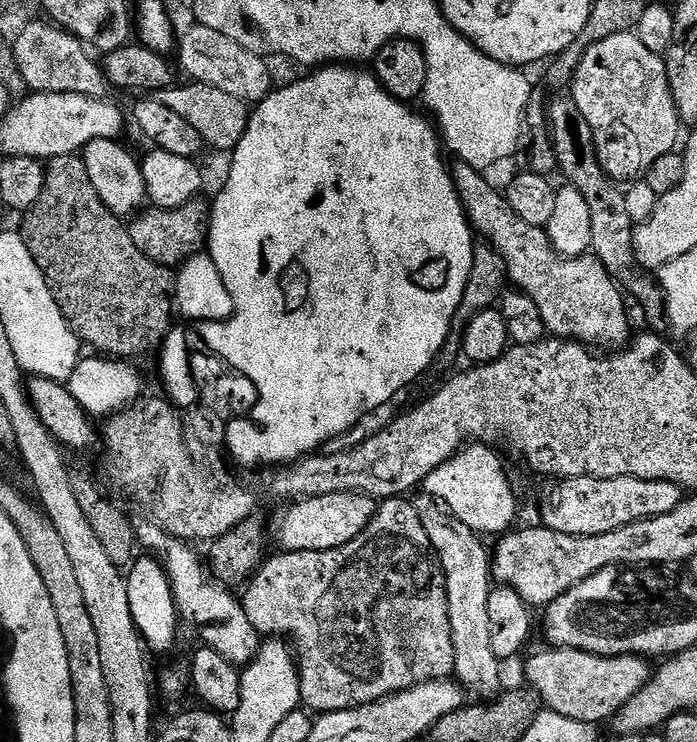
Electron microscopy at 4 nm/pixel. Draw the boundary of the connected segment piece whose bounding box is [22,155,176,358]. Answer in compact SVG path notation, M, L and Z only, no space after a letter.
M79 155L59 156L58 158L47 161L44 170L42 194L38 197L38 202L34 202L34 206L23 213L22 220L24 220L22 235L26 246L30 250L34 262L38 262L38 270L42 270L42 274L50 286L50 290L54 294L54 298L58 302L58 306L62 310L66 322L72 328L72 333L81 342L87 345L87 347L89 344L90 347L97 348L95 350L97 353L103 354L108 358L144 356L147 352L153 351L152 353L155 353L163 345L165 338L168 337L168 333L173 331L174 328L172 316L174 317L176 278L173 269L163 268L161 264L150 262L150 258L146 258L146 254L142 254L142 250L138 250L138 246L134 246L134 238L130 238L125 221L121 217L115 216L102 202L102 198L98 198L98 190L94 190L94 186L90 186L90 174L86 174L86 166Z

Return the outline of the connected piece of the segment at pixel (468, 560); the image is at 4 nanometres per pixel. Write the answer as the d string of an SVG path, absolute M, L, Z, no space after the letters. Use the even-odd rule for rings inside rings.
M420 494L420 497L415 497L414 503L418 510L418 518L422 518L422 530L426 530L426 538L430 538L432 550L436 553L436 561L440 563L440 568L444 571L448 613L450 614L450 634L454 642L455 679L471 695L472 692L476 695L473 697L495 697L501 691L500 668L502 668L502 664L496 659L494 646L490 646L490 606L488 603L494 587L490 548L480 541L483 540L481 533L470 530L470 526L466 526L466 522L462 522L457 516L452 515L439 500L433 500L427 494Z

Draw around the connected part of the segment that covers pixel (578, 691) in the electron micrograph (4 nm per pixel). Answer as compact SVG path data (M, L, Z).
M548 646L545 649L545 652L534 653L524 668L527 687L538 693L547 711L593 726L615 718L622 706L646 686L654 671L643 656L595 656L573 648Z

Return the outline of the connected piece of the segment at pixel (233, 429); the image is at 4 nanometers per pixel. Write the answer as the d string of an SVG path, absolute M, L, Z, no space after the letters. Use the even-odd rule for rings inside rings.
M316 70L309 80L296 80L292 88L277 87L271 91L267 97L251 109L246 134L242 134L242 142L232 149L230 159L232 165L228 168L228 181L224 184L224 189L216 196L212 208L210 204L210 219L206 233L206 252L212 257L214 266L218 266L218 274L222 274L222 282L226 282L226 290L230 290L232 299L232 317L219 322L204 322L199 325L198 332L206 335L208 345L220 351L221 361L226 362L232 368L252 368L251 387L257 394L257 405L254 414L250 418L240 422L234 422L229 426L229 442L226 445L226 452L229 452L240 464L245 464L248 468L256 468L259 464L272 464L271 466L283 466L298 460L303 460L306 456L311 456L323 446L327 440L335 441L343 432L349 432L355 424L367 421L371 412L379 410L383 404L388 404L395 398L396 392L403 388L408 388L432 363L436 356L443 353L446 338L454 332L454 314L460 305L460 295L462 290L466 290L466 278L468 277L468 266L470 263L470 243L468 244L468 232L470 236L470 225L467 216L462 214L460 195L455 192L451 175L446 174L446 164L436 153L436 140L438 144L438 132L435 127L430 126L416 112L404 112L405 105L389 96L385 88L381 88L379 80L375 79L371 71L368 72L332 72L336 70Z

